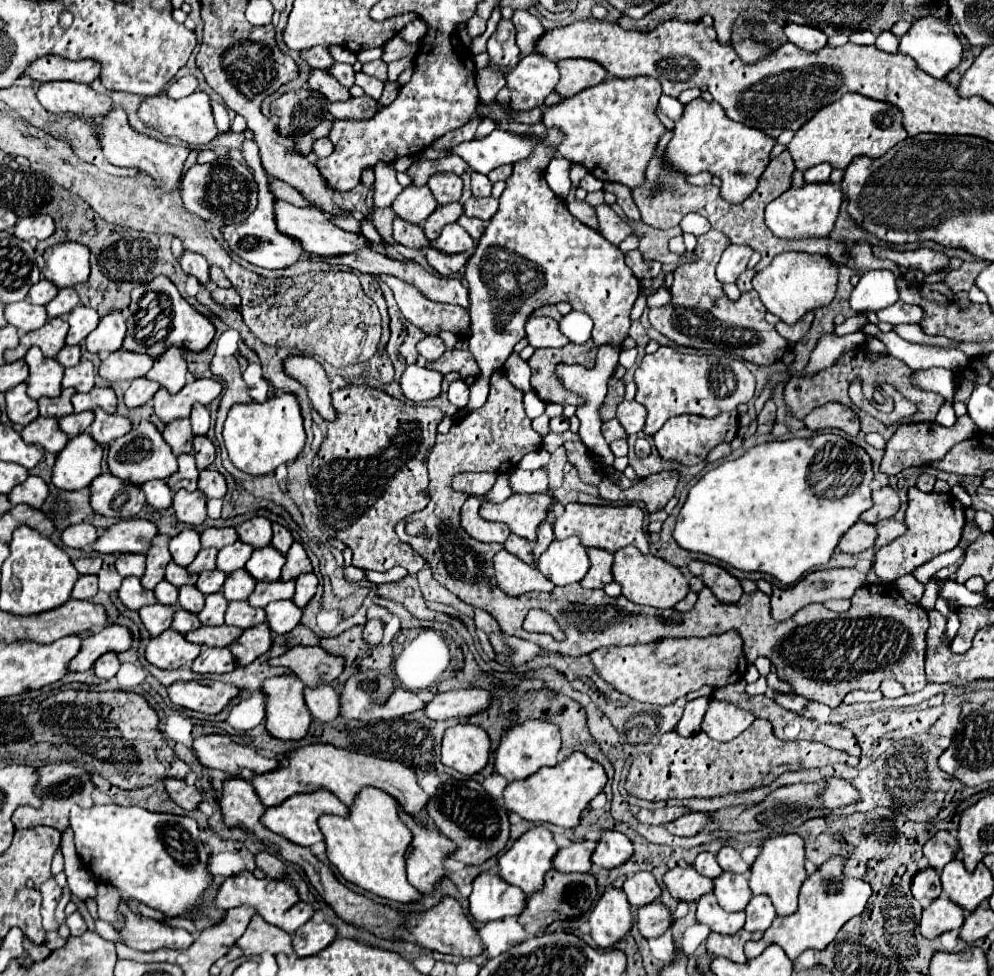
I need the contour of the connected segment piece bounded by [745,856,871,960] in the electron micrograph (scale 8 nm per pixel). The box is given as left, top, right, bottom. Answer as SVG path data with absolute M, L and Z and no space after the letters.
M833 856L821 866L821 870L809 876L801 886L797 912L787 918L777 918L759 942L747 942L745 944L747 958L749 960L757 958L769 944L781 946L785 954L789 956L789 960L795 960L803 950L809 950L809 948L813 950L827 948L835 940L841 926L853 916L863 912L871 896L871 886L867 882L857 878L843 878L843 864L845 860L841 856Z

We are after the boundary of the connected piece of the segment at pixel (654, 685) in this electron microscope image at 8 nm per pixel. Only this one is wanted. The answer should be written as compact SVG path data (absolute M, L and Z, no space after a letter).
M727 632L711 638L667 638L641 646L611 646L593 652L593 664L613 688L633 700L657 706L673 704L701 686L721 688L739 682L747 670L743 642L737 632Z

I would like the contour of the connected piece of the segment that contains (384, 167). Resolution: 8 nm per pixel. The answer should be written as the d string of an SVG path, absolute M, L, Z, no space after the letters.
M377 164L375 168L375 184L373 184L373 204L375 208L389 208L391 202L403 186L395 178L393 164Z

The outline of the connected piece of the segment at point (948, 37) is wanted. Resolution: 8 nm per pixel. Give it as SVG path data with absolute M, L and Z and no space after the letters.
M927 16L923 20L917 20L909 32L899 40L899 52L911 56L917 64L919 70L927 72L933 78L945 78L947 72L951 72L963 56L963 46L959 42L959 38L953 34L951 26L947 26L943 20L937 20L933 16Z

